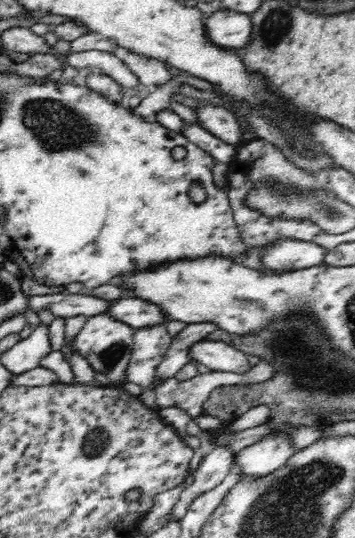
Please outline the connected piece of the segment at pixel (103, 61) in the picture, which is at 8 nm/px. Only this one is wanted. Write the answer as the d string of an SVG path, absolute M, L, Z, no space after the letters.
M84 50L72 52L66 60L68 66L75 68L91 68L110 76L123 88L135 88L139 86L139 77L129 70L121 59L102 50Z

